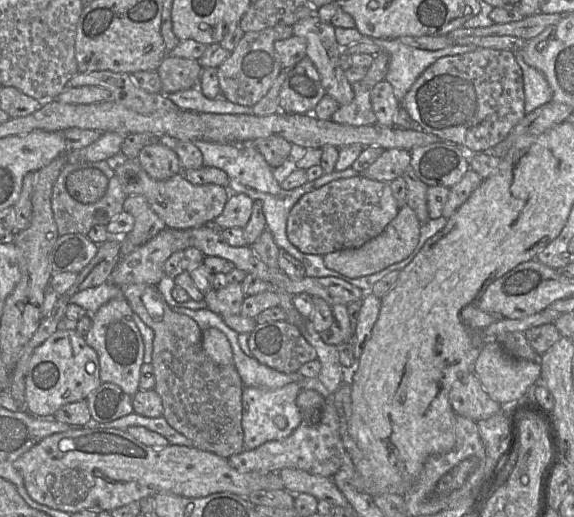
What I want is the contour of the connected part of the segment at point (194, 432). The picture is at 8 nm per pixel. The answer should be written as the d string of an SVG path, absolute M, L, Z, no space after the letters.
M139 283L120 288L133 312L154 332L150 362L155 376L153 389L161 397L163 417L169 425L191 440L193 447L202 451L229 458L245 450L242 428L242 396L245 386L234 364L219 365L212 361L202 347L203 330L192 318L171 309L156 286Z

